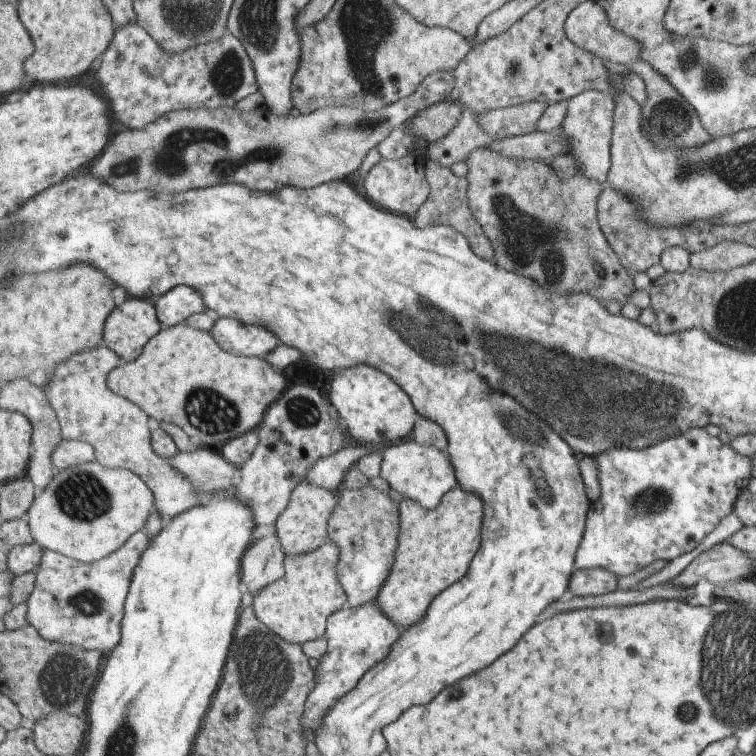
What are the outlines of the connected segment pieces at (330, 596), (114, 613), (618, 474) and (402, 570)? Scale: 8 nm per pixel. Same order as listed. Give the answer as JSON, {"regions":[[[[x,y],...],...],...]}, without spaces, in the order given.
{"regions":[[[[325,544],[311,554],[287,556],[285,576],[269,582],[265,588],[253,594],[255,616],[287,644],[305,646],[325,638],[329,616],[349,608],[349,594],[345,594],[337,578],[337,560],[341,560],[341,550],[335,544]]],[[[137,532],[125,548],[119,548],[113,552],[113,556],[107,556],[105,560],[83,564],[77,560],[69,560],[67,556],[61,556],[51,550],[41,550],[41,560],[35,568],[35,588],[31,596],[23,602],[27,606],[27,622],[41,634],[45,640],[53,640],[65,646],[73,648],[85,648],[85,650],[97,650],[105,652],[109,656],[117,644],[121,644],[121,620],[125,620],[125,600],[129,596],[129,588],[133,588],[133,576],[137,574],[137,568],[141,568],[141,558],[145,552],[149,552],[151,540],[145,532]]],[[[691,428],[677,438],[661,440],[643,450],[615,448],[593,458],[599,472],[599,498],[589,510],[581,538],[573,552],[573,570],[611,570],[617,578],[639,574],[653,560],[673,560],[691,550],[717,520],[733,510],[733,502],[743,492],[749,476],[749,458],[735,454],[703,428]]],[[[457,484],[437,508],[423,508],[413,498],[403,498],[401,504],[401,542],[397,564],[379,596],[379,606],[387,610],[399,630],[417,624],[433,600],[447,588],[457,584],[469,570],[471,560],[479,552],[485,530],[485,498]]]]}

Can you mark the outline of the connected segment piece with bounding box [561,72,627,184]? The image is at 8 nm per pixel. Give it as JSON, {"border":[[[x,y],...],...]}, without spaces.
{"border":[[[609,74],[605,82],[609,84],[607,90],[585,90],[567,100],[567,114],[565,124],[561,126],[561,132],[569,136],[571,150],[581,166],[581,174],[591,176],[595,180],[601,180],[605,184],[605,174],[609,170],[609,144],[611,144],[611,132],[613,132],[613,116],[615,116],[615,102],[621,94],[625,94],[625,78],[627,74]]]}

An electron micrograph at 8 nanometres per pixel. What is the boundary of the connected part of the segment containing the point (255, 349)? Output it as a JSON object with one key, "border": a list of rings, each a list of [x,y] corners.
{"border":[[[221,318],[211,334],[213,338],[217,338],[217,342],[221,342],[221,346],[225,346],[225,350],[263,360],[267,360],[267,354],[277,352],[277,348],[281,348],[283,344],[269,326],[255,322],[241,324],[235,318]]]}

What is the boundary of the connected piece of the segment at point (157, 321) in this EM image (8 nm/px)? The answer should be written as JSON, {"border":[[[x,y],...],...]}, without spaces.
{"border":[[[131,298],[109,316],[109,324],[105,326],[105,346],[111,348],[123,364],[131,364],[145,354],[149,340],[161,334],[161,330],[163,324],[155,304],[143,298]]]}

